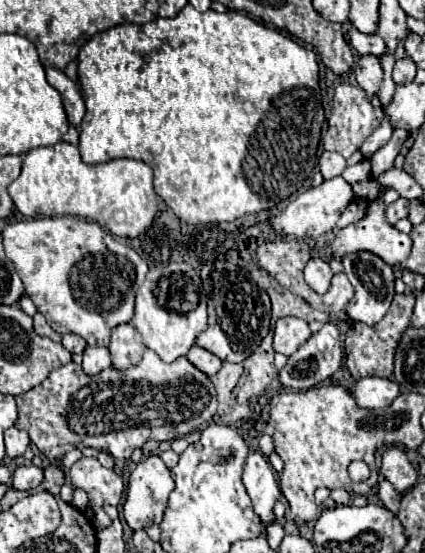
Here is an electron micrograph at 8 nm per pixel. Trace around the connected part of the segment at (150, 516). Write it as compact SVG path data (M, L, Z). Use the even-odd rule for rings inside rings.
M148 455L136 467L130 471L128 477L128 489L126 489L126 501L124 501L124 519L132 531L148 529L150 525L158 525L162 521L164 509L168 505L168 495L174 489L174 481L170 475L170 469L164 465L164 461L158 455Z

